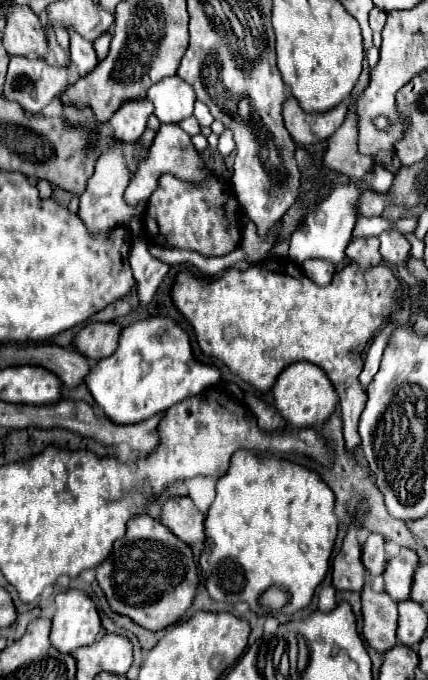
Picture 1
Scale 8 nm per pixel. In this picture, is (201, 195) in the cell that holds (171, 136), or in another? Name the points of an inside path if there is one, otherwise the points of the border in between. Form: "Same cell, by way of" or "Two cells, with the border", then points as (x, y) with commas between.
Two cells, with the border (149, 199), (158, 187), (159, 179), (164, 174), (173, 174), (180, 180), (190, 181), (198, 186), (206, 184), (213, 174)

